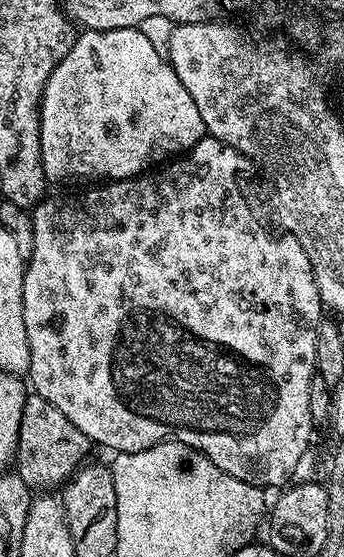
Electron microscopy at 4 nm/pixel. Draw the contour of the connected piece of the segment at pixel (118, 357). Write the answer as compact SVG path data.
M204 137L195 147L191 147L181 157L175 158L157 169L147 170L132 179L116 179L103 182L101 185L91 186L94 188L91 191L84 192L79 199L62 200L46 197L43 198L41 203L32 208L35 237L33 238L32 255L24 263L26 268L24 273L24 333L28 333L28 349L30 350L28 383L33 394L44 397L44 401L56 405L56 409L60 409L60 413L64 413L64 417L68 417L68 421L72 421L72 425L76 425L76 429L80 429L80 433L84 433L84 437L88 437L91 444L103 443L104 446L111 447L111 452L121 453L123 451L143 451L149 447L154 447L157 443L171 439L196 449L201 455L206 455L208 461L212 461L212 465L224 469L224 473L228 473L228 477L236 477L236 481L244 481L252 484L253 487L263 489L278 486L278 488L281 488L291 482L290 474L301 465L302 458L305 457L306 450L310 447L310 438L313 437L314 431L316 431L316 424L312 421L312 412L308 410L308 389L312 389L312 377L316 374L314 369L314 362L316 361L316 327L323 322L324 315L322 315L322 311L324 312L324 304L320 293L316 289L314 270L308 261L308 253L304 253L300 241L296 241L296 237L285 233L275 234L261 218L258 220L254 216L253 209L246 204L246 199L242 196L237 181L234 180L234 171L230 168L236 166L237 163L240 163L240 156L236 149L232 149L219 139Z

